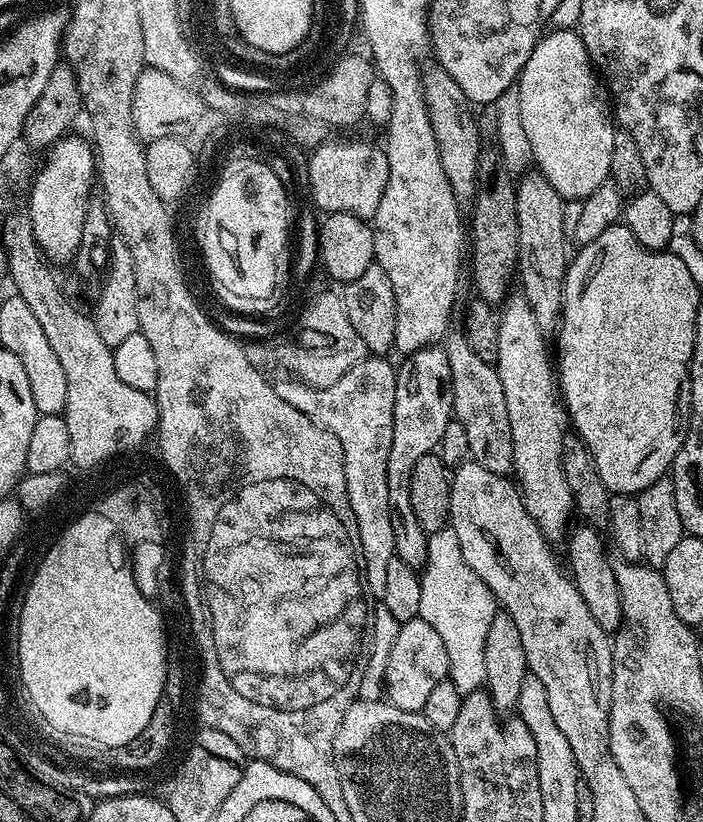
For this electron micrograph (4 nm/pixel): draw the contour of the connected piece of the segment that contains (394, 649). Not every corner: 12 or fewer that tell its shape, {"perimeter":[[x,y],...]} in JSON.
{"perimeter":[[407,620],[390,648],[387,703],[423,713],[448,679],[430,622]]}

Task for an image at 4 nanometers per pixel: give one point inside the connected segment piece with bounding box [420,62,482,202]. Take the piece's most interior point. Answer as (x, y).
(455, 130)

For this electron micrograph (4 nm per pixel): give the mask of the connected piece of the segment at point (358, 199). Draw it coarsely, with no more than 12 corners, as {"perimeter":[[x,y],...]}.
{"perimeter":[[317,144],[308,184],[321,213],[371,221],[390,162],[377,144]]}

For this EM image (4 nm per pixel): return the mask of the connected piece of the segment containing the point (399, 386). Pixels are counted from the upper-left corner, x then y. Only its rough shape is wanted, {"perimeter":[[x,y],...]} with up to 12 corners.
{"perimeter":[[448,353],[396,368],[386,460],[396,559],[420,570],[429,533],[408,480],[454,419]]}

